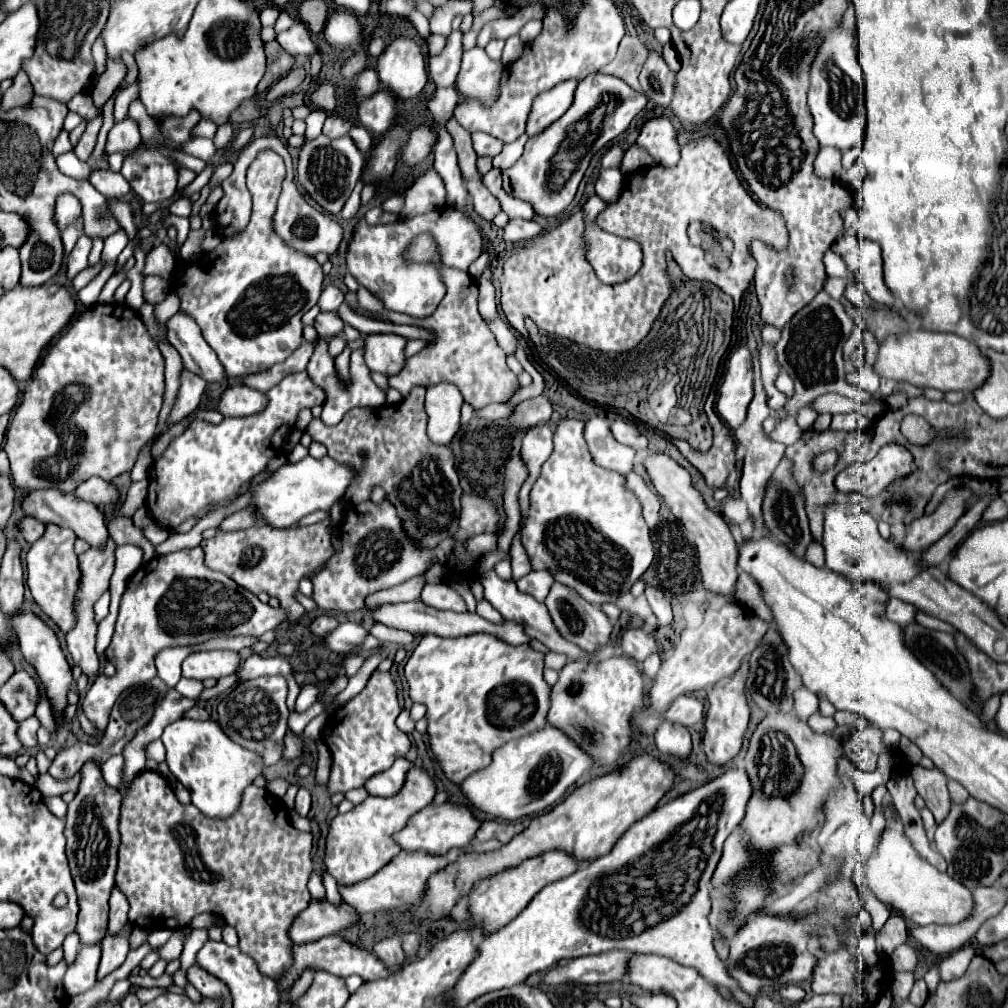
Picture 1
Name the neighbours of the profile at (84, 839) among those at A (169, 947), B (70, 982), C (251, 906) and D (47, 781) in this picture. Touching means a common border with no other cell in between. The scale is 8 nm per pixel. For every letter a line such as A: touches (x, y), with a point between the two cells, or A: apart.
A: apart
B: touches (90, 944)
C: touches (119, 841)
D: touches (79, 783)

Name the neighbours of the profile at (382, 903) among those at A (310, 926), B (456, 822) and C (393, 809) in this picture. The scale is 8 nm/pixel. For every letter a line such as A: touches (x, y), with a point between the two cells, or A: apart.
A: touches (351, 906)
B: touches (434, 854)
C: touches (373, 873)

